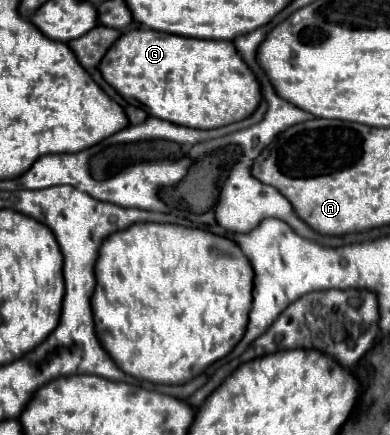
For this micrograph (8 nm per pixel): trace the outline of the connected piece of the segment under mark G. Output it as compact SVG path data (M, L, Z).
M130 28L108 50L100 70L128 104L142 106L150 116L198 130L240 122L262 102L254 72L234 44L226 40L198 40L148 28Z

